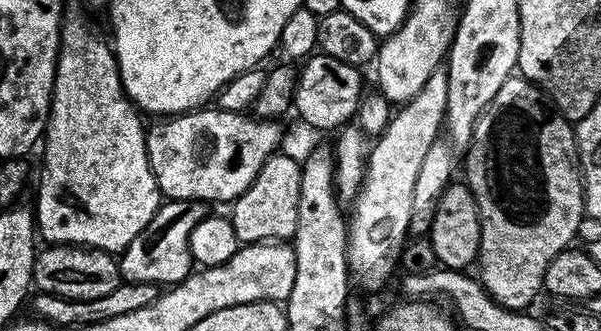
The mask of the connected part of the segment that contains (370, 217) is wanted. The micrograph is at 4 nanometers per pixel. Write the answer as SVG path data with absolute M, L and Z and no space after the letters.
M440 66L424 81L416 97L391 114L388 129L377 136L378 144L369 148L366 175L352 203L354 216L349 216L346 237L346 268L357 290L378 291L393 277L394 270L399 270L402 249L410 235L416 177L428 148L443 134L447 109L448 73Z

